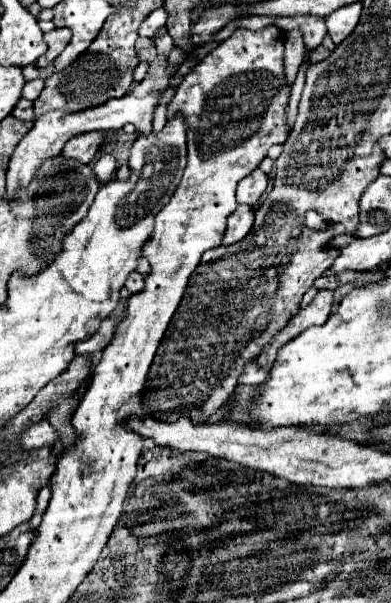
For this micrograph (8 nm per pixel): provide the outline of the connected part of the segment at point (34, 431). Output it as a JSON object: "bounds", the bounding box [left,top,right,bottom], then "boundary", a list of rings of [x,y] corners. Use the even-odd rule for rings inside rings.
{"bounds":[22,421,58,451],"boundary":[[[42,421],[38,425],[32,425],[26,433],[22,433],[22,447],[26,451],[30,451],[30,449],[36,449],[36,447],[54,445],[56,439],[58,439],[56,429],[48,421]]]}

